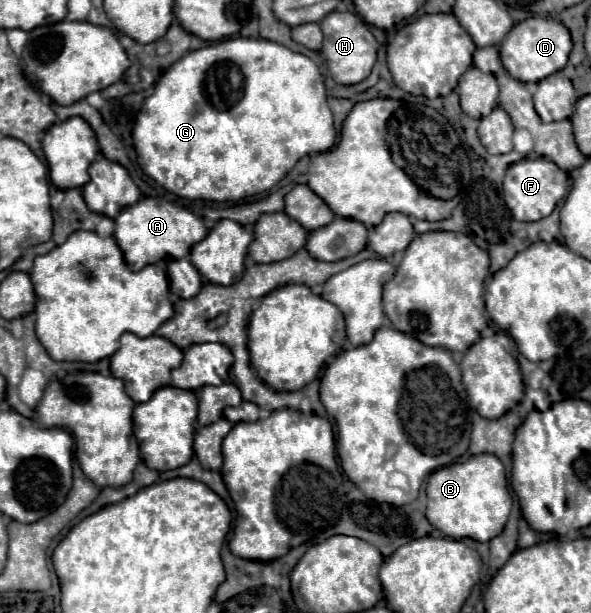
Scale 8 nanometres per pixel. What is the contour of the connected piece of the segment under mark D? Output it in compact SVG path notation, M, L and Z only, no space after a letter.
M532 16L518 24L508 34L508 42L500 44L500 60L510 76L520 82L538 82L558 70L562 70L568 62L568 54L572 50L568 28L552 18Z

